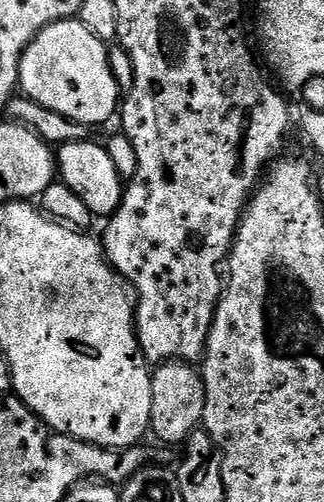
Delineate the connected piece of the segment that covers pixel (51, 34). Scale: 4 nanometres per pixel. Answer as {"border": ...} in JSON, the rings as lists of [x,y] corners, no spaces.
{"border":[[[68,20],[65,22],[54,22],[46,26],[37,37],[29,44],[29,48],[25,48],[25,52],[21,56],[21,68],[19,69],[19,90],[22,91],[26,97],[32,98],[37,104],[41,104],[45,108],[49,108],[53,112],[57,112],[61,116],[65,116],[74,122],[80,122],[82,126],[94,128],[99,126],[102,122],[107,122],[111,117],[116,117],[117,111],[121,106],[121,91],[117,80],[113,80],[113,72],[109,68],[109,56],[107,51],[109,49],[108,43],[102,42],[93,31],[90,30],[83,22],[78,20]]]}

